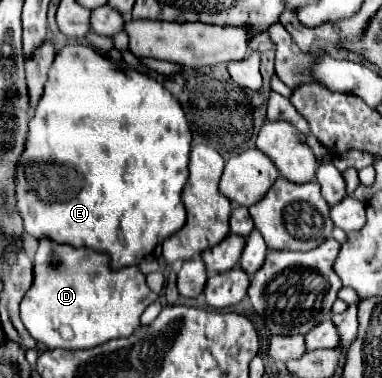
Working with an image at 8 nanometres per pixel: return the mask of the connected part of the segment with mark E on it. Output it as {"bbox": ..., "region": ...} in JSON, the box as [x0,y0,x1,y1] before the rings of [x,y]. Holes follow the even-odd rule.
{"bbox":[16,44,190,270],"region":[[[68,44],[64,46],[56,58],[54,64],[48,72],[48,82],[44,86],[44,94],[36,106],[34,116],[28,122],[28,140],[24,146],[24,152],[18,160],[18,168],[16,168],[16,206],[18,212],[22,216],[22,224],[24,224],[24,232],[34,236],[36,240],[48,238],[54,244],[70,244],[74,248],[92,248],[96,252],[104,252],[110,256],[110,266],[114,270],[124,268],[124,266],[132,266],[132,264],[140,264],[146,256],[156,258],[160,254],[162,242],[166,240],[166,236],[176,234],[184,224],[186,224],[186,212],[180,200],[180,190],[188,178],[188,154],[190,154],[190,128],[186,122],[186,116],[180,108],[180,104],[170,96],[170,92],[158,84],[156,80],[148,78],[142,72],[136,70],[122,70],[116,68],[109,58],[100,56],[94,48],[84,46],[84,44]],[[30,164],[52,164],[54,168],[48,168],[46,174],[50,174],[50,190],[26,190],[26,168]]]}

